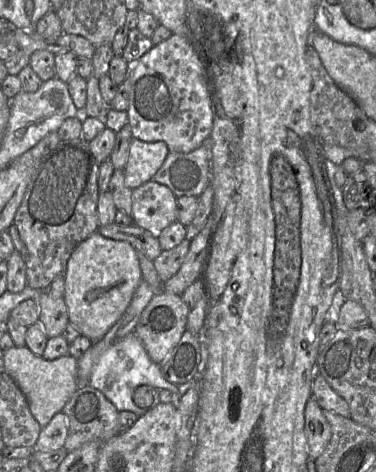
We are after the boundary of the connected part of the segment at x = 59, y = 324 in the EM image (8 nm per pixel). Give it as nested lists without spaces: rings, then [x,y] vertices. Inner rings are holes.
[[[44,291],[36,301],[39,308],[39,323],[47,336],[50,338],[62,335],[69,323],[68,309],[63,297],[55,297]]]

